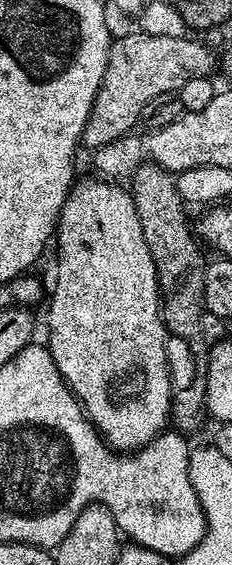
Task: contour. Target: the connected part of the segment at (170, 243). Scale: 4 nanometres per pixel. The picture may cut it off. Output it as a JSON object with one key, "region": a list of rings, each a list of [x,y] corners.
{"region":[[[141,163],[130,177],[130,191],[134,198],[134,210],[138,210],[138,222],[142,222],[142,234],[146,238],[146,246],[150,246],[150,258],[154,258],[154,270],[160,283],[160,314],[164,317],[164,326],[178,339],[184,340],[186,347],[192,351],[196,359],[196,376],[184,389],[175,393],[171,423],[175,431],[181,434],[196,432],[206,421],[206,401],[208,398],[208,350],[210,341],[202,334],[202,318],[204,317],[204,283],[206,274],[205,249],[198,239],[190,216],[186,211],[184,199],[178,194],[176,176],[158,164]]]}

